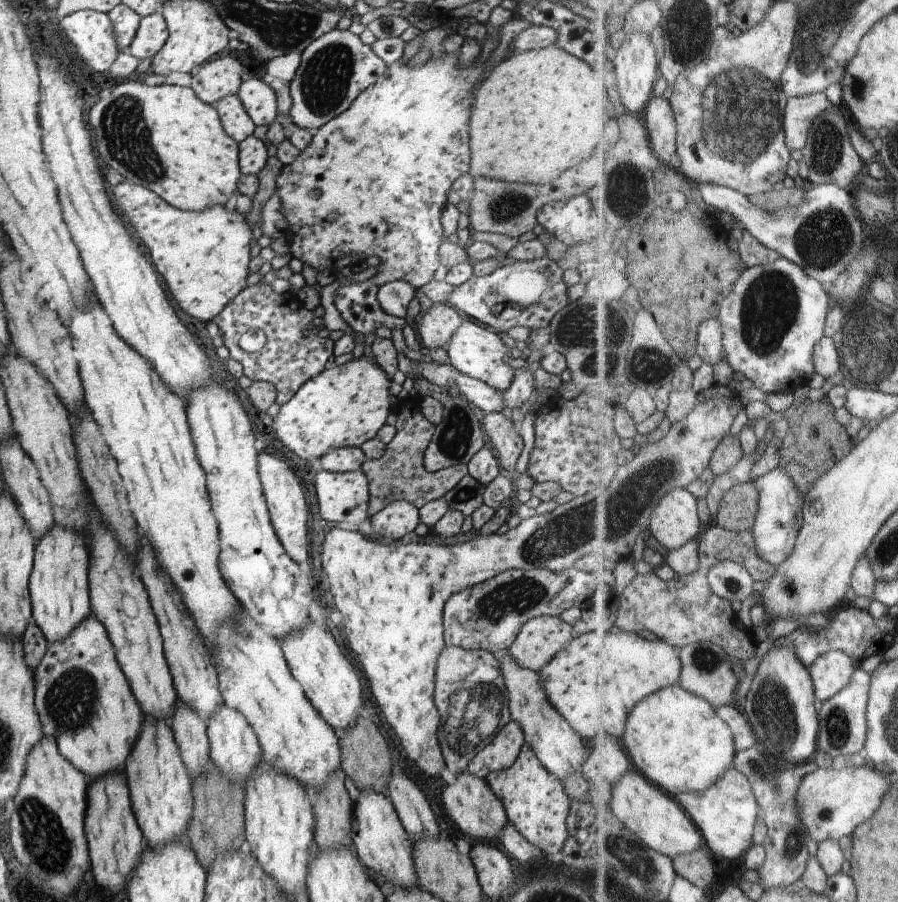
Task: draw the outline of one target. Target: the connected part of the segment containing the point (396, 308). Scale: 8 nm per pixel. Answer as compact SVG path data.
M395 280L379 287L377 299L386 314L406 318L408 303L415 296L415 288L404 280Z

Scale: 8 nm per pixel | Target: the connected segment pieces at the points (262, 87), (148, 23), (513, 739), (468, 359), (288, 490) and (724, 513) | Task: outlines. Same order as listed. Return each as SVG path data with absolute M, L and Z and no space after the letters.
M252 77L244 81L237 92L242 106L256 126L271 125L277 115L277 98L264 80Z
M160 12L154 13L140 20L140 26L126 51L142 60L152 58L166 44L168 28Z
M510 720L482 750L474 754L467 770L472 776L486 779L492 772L500 772L514 764L525 743L522 728L518 722Z
M464 316L458 330L450 336L445 350L448 355L448 364L454 366L458 372L481 380L492 388L496 388L498 392L504 392L510 388L515 369L504 363L504 355L513 354L513 352L504 345L501 338L480 323L476 324L473 319Z
M260 452L258 462L260 462L259 477L272 528L290 560L304 567L308 560L308 544L310 544L308 542L308 510L306 510L304 493L302 493L298 477L291 468L288 468L286 460L278 456L270 456L268 452L266 454Z
M750 481L728 491L714 523L736 532L755 530L760 509L761 490Z

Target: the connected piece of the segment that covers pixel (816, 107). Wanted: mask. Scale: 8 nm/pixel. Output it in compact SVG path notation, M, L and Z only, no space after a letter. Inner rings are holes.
M825 91L813 95L790 97L785 124L790 148L804 150L808 146L814 122L824 112L834 107Z

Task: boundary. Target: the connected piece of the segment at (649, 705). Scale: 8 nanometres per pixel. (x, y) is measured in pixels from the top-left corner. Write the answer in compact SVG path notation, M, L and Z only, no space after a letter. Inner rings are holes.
M680 683L659 690L638 704L628 722L628 732L623 739L627 750L636 760L637 770L651 778L668 793L677 798L686 793L712 790L730 770L734 769L739 748L736 732L720 714L719 707L708 698L684 688Z

